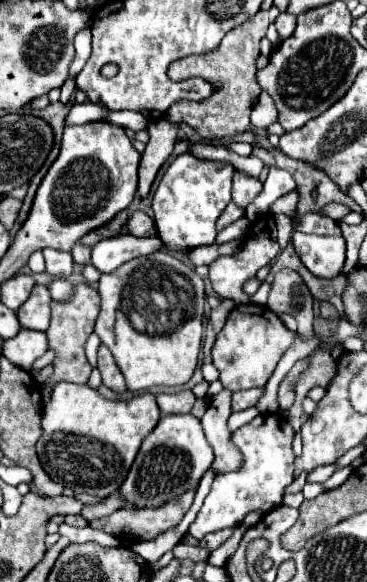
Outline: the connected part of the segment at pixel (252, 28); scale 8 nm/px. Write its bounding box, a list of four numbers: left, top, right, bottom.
[164,19,270,139]

